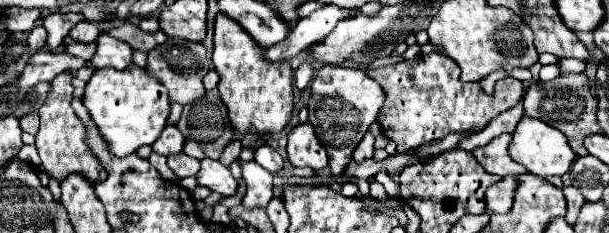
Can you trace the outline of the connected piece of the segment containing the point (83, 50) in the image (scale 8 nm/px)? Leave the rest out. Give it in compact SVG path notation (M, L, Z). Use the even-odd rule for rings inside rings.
M67 36L67 38L63 40L63 46L65 46L65 52L67 52L67 54L77 56L77 58L83 58L83 60L89 60L89 58L91 58L91 52L95 52L95 42L83 44L83 42L73 40L71 36Z

